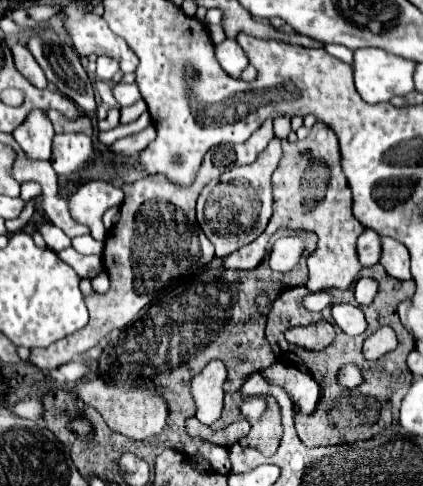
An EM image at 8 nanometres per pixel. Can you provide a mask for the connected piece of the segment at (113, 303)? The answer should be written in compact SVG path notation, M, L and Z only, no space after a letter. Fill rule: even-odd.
M209 152L201 164L201 170L197 172L197 178L189 188L181 188L169 182L169 178L165 178L163 174L147 176L145 180L139 180L131 186L123 186L125 200L121 204L121 222L109 232L103 252L103 262L111 276L111 290L103 296L95 294L91 298L85 298L91 320L83 330L55 342L45 350L41 348L31 350L31 362L37 368L55 370L61 364L71 362L75 356L85 354L89 348L97 346L99 340L105 338L111 330L125 328L129 322L133 322L139 310L145 308L163 286L179 278L183 270L181 266L189 264L195 266L197 270L213 260L215 256L213 244L207 240L205 234L201 234L201 226L197 224L195 218L195 202L201 188L209 180L217 178L217 174L223 168L225 166L219 162L217 152L215 154ZM137 240L145 240L145 242L141 242L143 252L139 252L139 260L133 260L131 252L133 248L137 248ZM187 240L195 240L195 242L187 242Z

